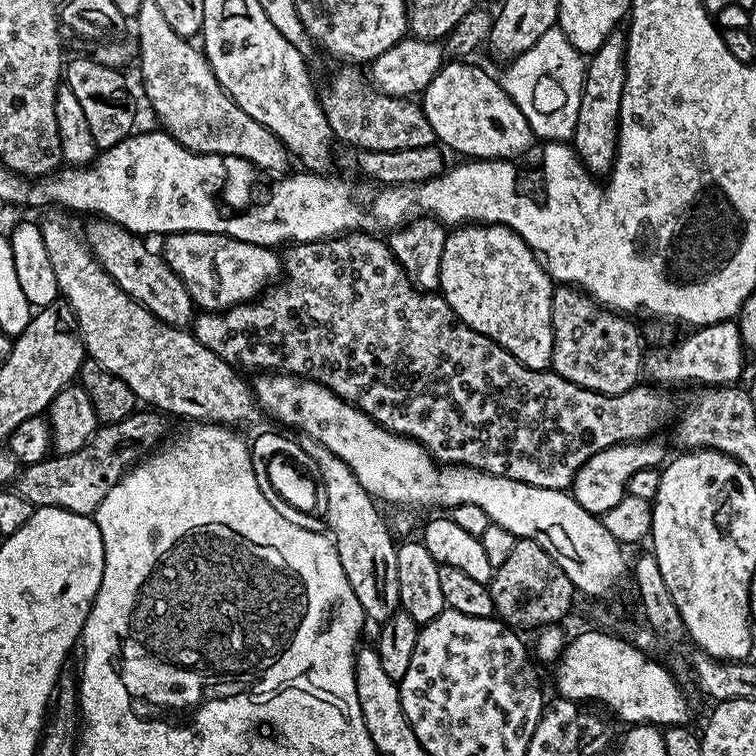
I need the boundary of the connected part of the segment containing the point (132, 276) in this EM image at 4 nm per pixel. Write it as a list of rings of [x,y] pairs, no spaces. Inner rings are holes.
[[[92,218],[88,224],[86,243],[96,260],[114,278],[114,282],[130,298],[134,298],[150,314],[175,328],[187,329],[194,320],[194,305],[184,283],[165,262],[163,255],[147,248],[145,241],[134,232],[128,232],[112,220]]]

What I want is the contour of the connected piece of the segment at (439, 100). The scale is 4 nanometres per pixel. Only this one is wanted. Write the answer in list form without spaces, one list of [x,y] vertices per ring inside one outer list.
[[[472,62],[448,63],[434,74],[422,93],[422,107],[433,137],[441,140],[445,149],[461,152],[464,158],[511,161],[516,158],[512,156],[522,155],[534,143],[532,127],[526,122],[526,114],[506,94],[503,83],[486,69],[468,64]]]

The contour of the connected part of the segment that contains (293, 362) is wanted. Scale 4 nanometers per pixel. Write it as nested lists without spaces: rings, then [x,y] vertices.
[[[362,231],[350,232],[330,240],[294,244],[285,252],[288,253],[283,253],[282,256],[283,279],[279,283],[269,287],[256,299],[243,304],[235,304],[234,307],[227,308],[224,312],[201,311],[194,320],[196,340],[202,342],[202,346],[214,350],[214,354],[218,354],[233,366],[245,364],[248,368],[256,368],[255,370],[279,370],[294,376],[305,376],[307,380],[313,380],[326,386],[331,392],[342,397],[344,401],[360,408],[372,420],[378,421],[384,428],[418,441],[439,463],[463,464],[469,468],[479,468],[481,472],[488,472],[492,476],[505,476],[539,488],[568,490],[571,489],[577,470],[587,460],[594,458],[594,454],[615,444],[631,444],[637,440],[649,439],[659,430],[660,424],[667,422],[668,415],[672,412],[672,396],[668,393],[671,391],[661,390],[656,386],[647,388],[647,383],[644,382],[626,390],[626,394],[607,396],[598,394],[594,390],[586,390],[582,386],[574,386],[574,382],[566,382],[566,378],[562,378],[551,370],[526,367],[522,362],[518,362],[518,358],[511,356],[498,342],[494,342],[486,334],[478,334],[473,328],[466,326],[466,322],[462,322],[462,318],[458,318],[458,314],[454,314],[454,310],[446,303],[443,295],[417,288],[402,270],[402,266],[394,258],[387,243],[379,235]]]

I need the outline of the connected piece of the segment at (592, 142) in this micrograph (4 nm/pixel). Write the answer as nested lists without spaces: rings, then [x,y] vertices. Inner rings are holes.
[[[623,31],[612,32],[598,50],[587,57],[582,82],[582,102],[578,102],[578,122],[572,131],[571,147],[579,157],[585,169],[596,178],[604,178],[611,173],[612,164],[616,161],[616,148],[620,137],[620,111],[622,110],[622,90],[626,86],[626,62],[624,55],[628,49],[628,42]]]

